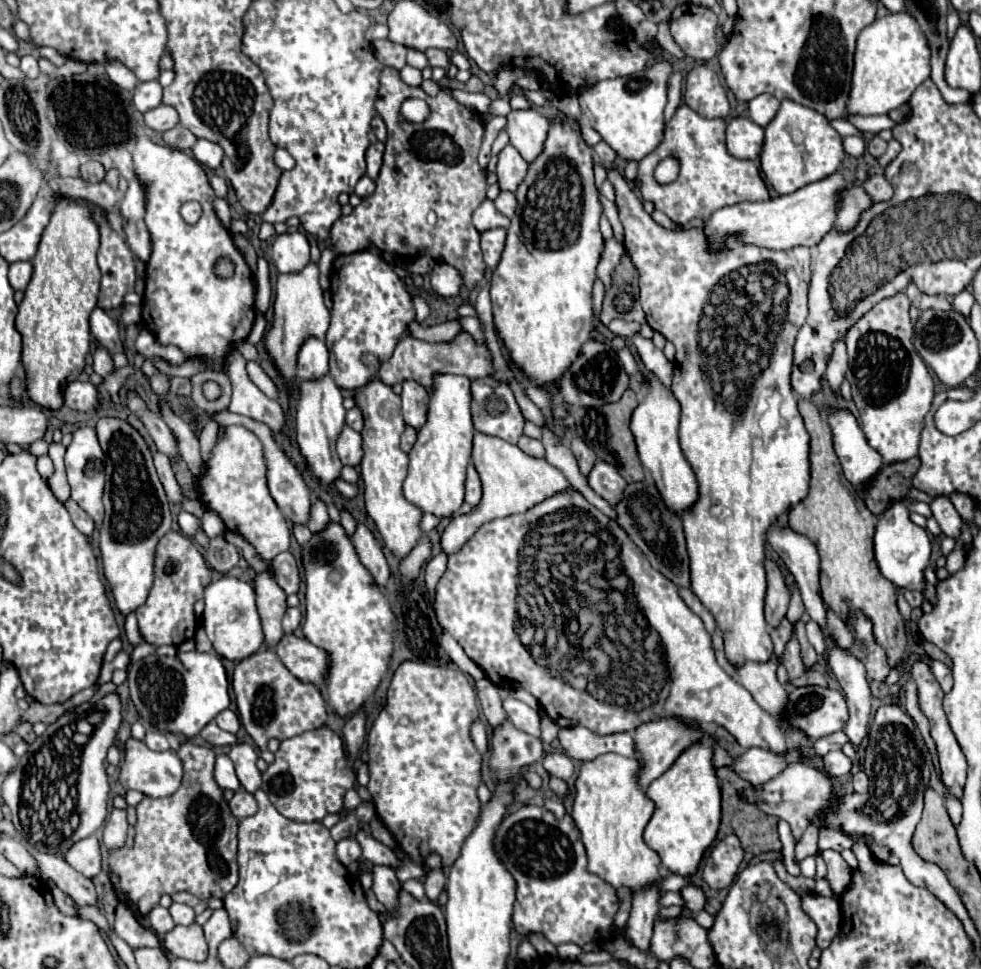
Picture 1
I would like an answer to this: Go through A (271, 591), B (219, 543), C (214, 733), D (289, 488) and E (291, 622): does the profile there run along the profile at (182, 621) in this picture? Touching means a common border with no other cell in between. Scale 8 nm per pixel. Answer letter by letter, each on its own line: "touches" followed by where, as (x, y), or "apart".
A: apart
B: touches (208, 563)
C: apart
D: apart
E: apart

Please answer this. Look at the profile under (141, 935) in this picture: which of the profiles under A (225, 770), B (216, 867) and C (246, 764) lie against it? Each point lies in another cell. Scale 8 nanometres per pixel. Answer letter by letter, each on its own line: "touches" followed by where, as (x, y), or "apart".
A: apart
B: touches (131, 906)
C: apart

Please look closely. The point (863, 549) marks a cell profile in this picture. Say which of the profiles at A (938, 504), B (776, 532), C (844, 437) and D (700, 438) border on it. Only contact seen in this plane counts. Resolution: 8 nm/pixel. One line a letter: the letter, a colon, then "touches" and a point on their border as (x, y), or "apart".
A: apart
B: touches (818, 557)
C: touches (832, 444)
D: touches (801, 417)

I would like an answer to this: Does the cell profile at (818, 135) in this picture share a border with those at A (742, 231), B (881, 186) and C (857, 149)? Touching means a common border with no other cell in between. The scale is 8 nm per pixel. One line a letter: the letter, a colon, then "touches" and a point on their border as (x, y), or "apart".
A: touches (808, 184)
B: apart
C: touches (844, 148)

